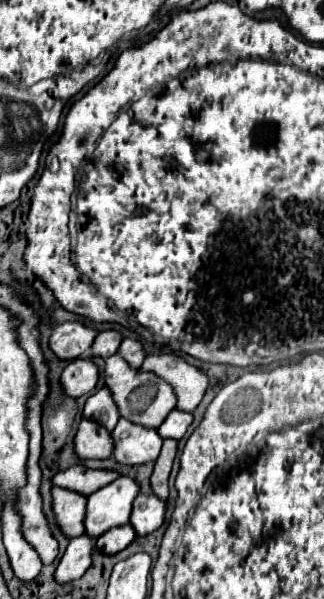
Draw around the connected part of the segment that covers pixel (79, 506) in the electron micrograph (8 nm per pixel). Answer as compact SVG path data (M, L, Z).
M52 488L54 512L58 516L58 524L68 538L76 538L84 534L84 518L86 518L86 502L88 496L72 492L68 488Z

